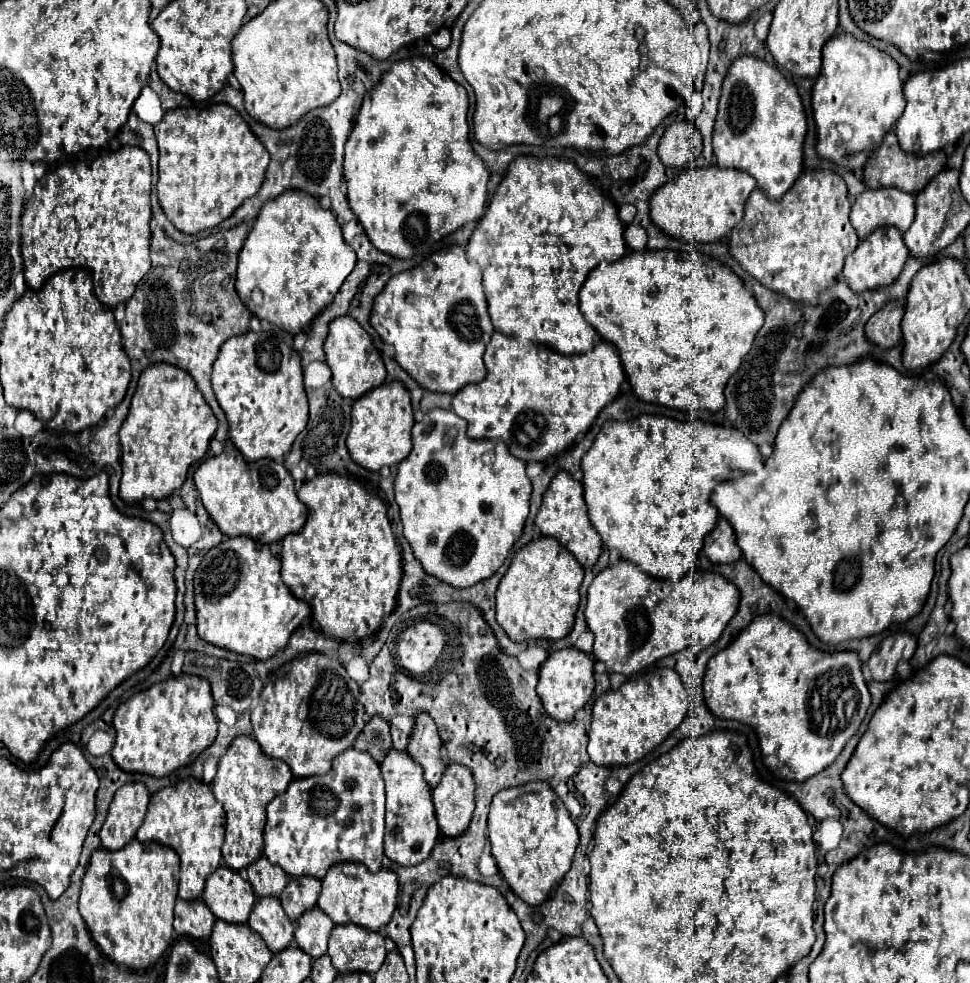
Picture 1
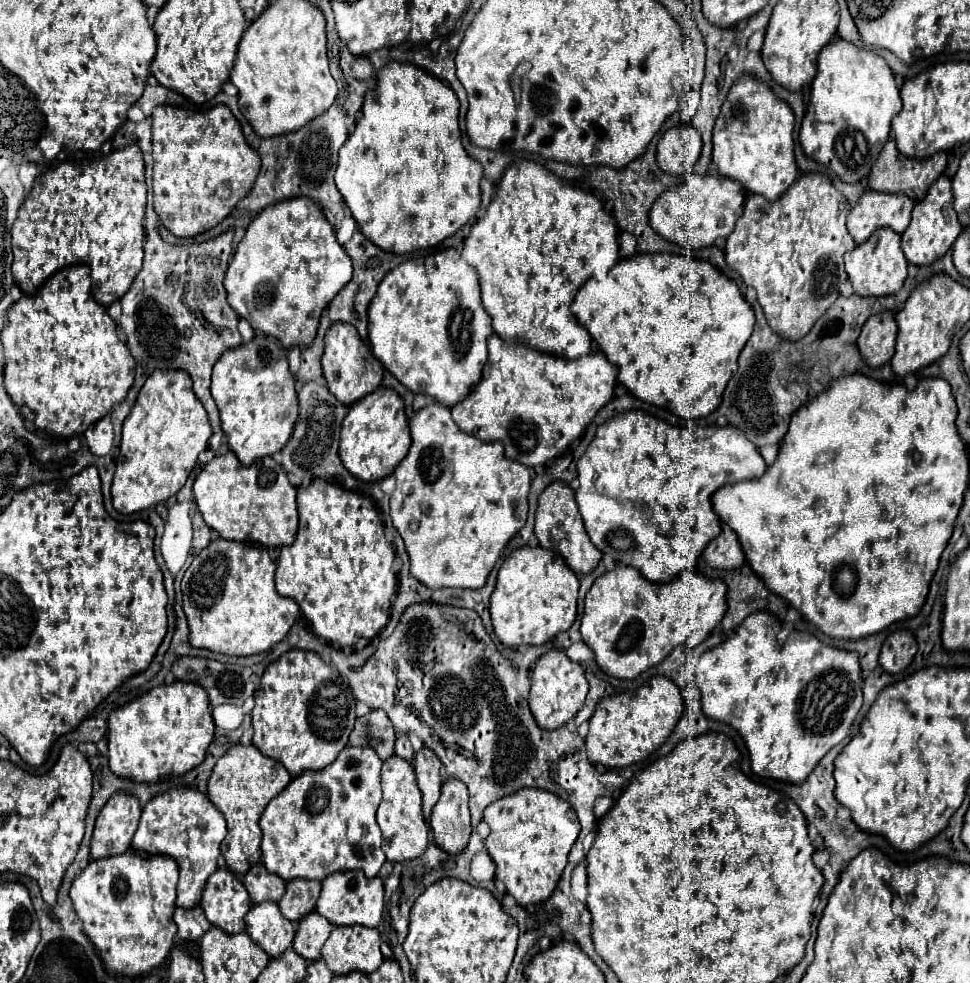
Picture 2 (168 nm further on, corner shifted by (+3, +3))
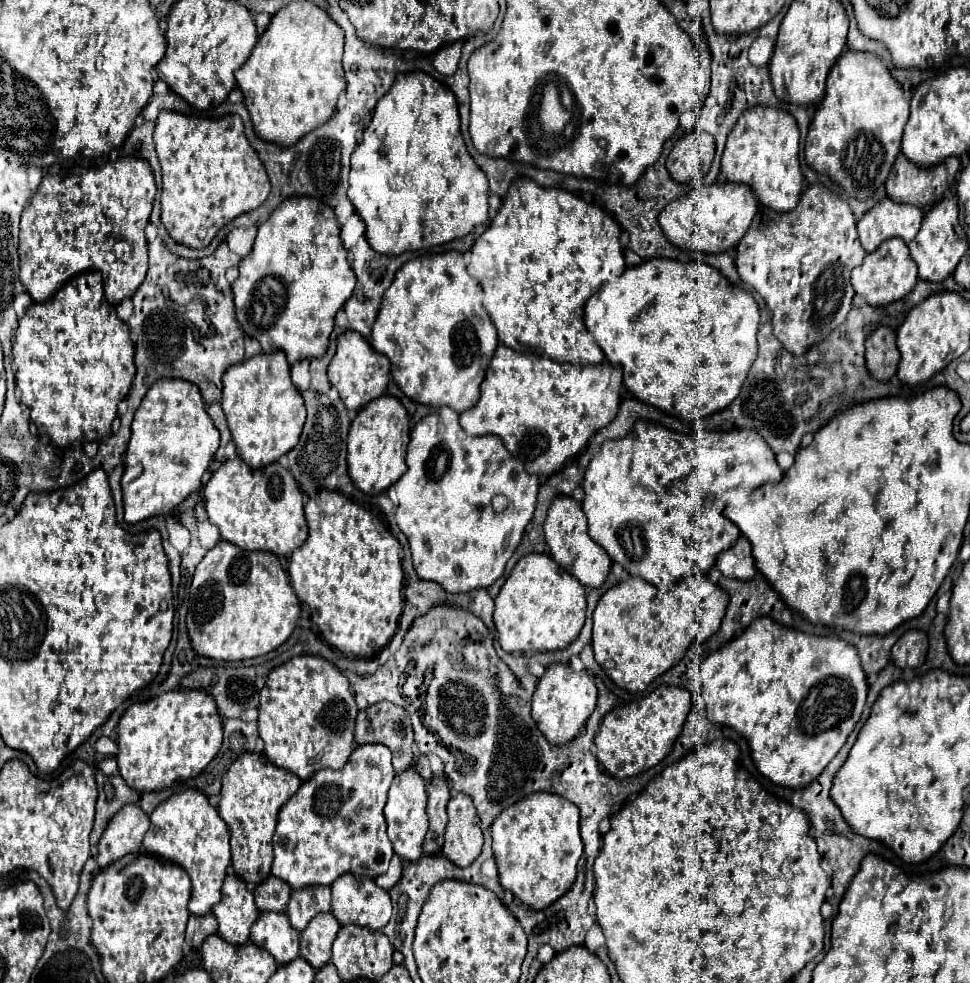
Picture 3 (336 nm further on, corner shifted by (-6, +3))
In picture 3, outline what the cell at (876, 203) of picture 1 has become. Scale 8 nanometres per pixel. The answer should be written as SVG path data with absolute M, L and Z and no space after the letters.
M883 198L871 210L867 210L857 222L861 244L867 252L873 252L887 238L903 238L911 242L921 226L923 212L913 204L897 204L891 198Z

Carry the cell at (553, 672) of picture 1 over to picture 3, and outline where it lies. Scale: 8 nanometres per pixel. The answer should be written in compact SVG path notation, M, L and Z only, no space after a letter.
M555 662L547 666L545 674L537 682L531 716L551 744L565 744L571 738L575 738L575 734L579 734L579 728L595 710L595 702L597 702L595 680L585 670L575 672L567 664Z

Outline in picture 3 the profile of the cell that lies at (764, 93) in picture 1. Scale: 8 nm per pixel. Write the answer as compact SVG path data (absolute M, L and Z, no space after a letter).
M755 106L743 112L727 136L721 156L721 172L727 182L747 184L755 192L761 206L777 212L789 212L795 208L803 186L797 120L787 110L771 106Z

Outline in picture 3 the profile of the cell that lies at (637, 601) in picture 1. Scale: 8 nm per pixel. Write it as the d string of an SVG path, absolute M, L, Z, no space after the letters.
M629 576L627 580L621 580L615 586L611 586L597 602L597 608L593 612L595 660L617 686L629 692L641 692L657 676L661 676L665 670L675 666L683 658L689 644L693 642L701 644L709 640L719 630L725 610L727 610L727 592L723 592L719 584L709 582L709 578L705 576L685 576L665 594L661 594L655 586L651 586L643 578Z

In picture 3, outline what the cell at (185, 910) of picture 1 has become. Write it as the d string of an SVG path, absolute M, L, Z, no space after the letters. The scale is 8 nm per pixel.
M209 912L205 916L195 916L191 914L189 916L189 922L187 922L187 936L185 936L185 942L191 946L191 948L201 948L203 940L211 934L217 932L217 918Z

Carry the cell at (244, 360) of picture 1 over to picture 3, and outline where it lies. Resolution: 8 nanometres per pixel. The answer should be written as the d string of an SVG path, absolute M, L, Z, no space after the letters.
M281 350L271 354L261 352L227 368L223 374L223 412L237 446L237 454L249 468L263 468L287 454L301 436L305 404L301 392L291 382L285 354Z

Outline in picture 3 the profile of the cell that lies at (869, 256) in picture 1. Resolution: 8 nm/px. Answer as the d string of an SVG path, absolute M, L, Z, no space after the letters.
M899 238L885 240L875 252L867 254L865 260L853 270L851 284L853 284L855 292L859 296L863 296L867 300L867 304L871 304L871 306L885 306L889 302L895 302L903 296L907 296L917 284L917 268L915 268L915 262L911 260L907 244Z

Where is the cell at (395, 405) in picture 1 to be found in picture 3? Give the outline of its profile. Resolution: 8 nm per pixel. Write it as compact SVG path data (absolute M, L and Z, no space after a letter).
M395 396L375 398L357 412L355 420L351 422L347 444L349 476L357 488L367 494L379 494L399 480L399 476L407 470L405 450L409 444L409 432L409 414Z

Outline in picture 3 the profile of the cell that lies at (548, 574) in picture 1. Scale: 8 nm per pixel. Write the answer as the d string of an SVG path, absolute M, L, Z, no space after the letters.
M549 554L523 556L495 598L495 628L505 652L547 652L571 644L583 628L587 612L585 586Z

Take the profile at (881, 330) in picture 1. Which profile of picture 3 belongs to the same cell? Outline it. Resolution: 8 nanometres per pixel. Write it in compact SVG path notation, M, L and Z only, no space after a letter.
M889 326L877 328L865 342L867 370L875 380L889 380L897 372L899 350L895 346L895 330Z

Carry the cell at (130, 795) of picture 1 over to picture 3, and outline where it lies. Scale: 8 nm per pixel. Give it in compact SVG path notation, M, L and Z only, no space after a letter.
M135 804L123 806L107 824L99 840L97 862L101 868L123 858L125 854L137 854L145 832L149 830L149 816Z

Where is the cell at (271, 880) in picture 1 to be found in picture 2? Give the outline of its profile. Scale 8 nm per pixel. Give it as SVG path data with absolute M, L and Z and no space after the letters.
M262 864L252 866L244 876L244 886L254 904L278 902L284 896L286 882L280 876L270 874Z

